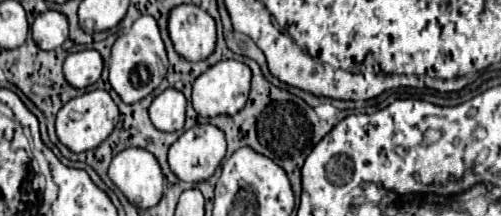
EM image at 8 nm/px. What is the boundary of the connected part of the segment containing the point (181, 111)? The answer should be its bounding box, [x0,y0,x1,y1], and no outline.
[149,89,185,133]

